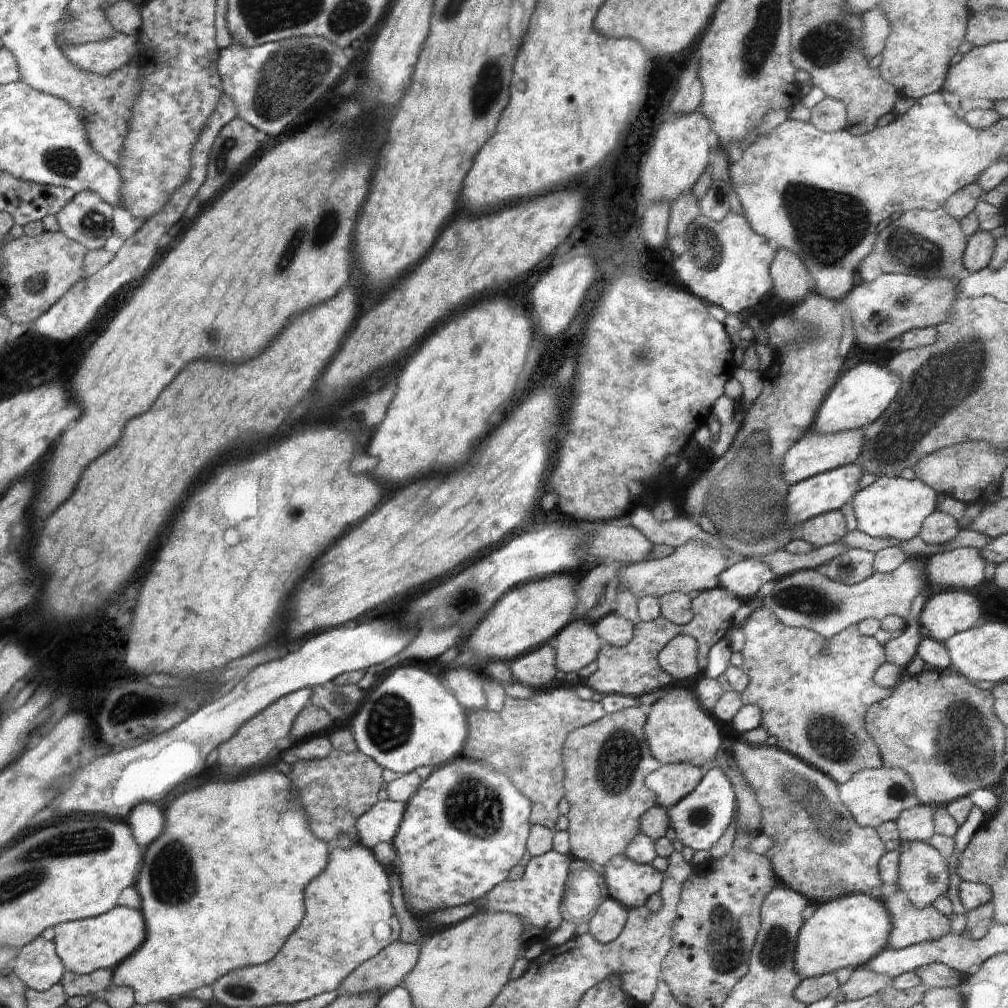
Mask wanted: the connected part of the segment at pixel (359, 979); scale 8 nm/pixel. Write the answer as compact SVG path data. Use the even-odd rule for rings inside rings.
M420 942L389 944L373 959L361 964L340 986L341 994L366 991L386 992L398 987L417 966L421 955Z

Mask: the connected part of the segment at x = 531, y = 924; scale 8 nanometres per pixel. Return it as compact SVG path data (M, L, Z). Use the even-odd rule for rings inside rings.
M552 849L546 854L534 856L528 862L524 869L524 876L520 880L505 880L497 884L497 887L493 888L489 895L484 898L483 907L478 909L487 912L518 914L518 918L526 926L526 930L522 932L524 946L536 944L536 942L543 941L554 930L558 930L560 924L562 924L560 904L562 904L562 898L564 898L568 872L570 872L570 858L568 858L568 855L563 855Z

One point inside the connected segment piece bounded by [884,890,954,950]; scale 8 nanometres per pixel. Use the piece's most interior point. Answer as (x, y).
(911, 925)

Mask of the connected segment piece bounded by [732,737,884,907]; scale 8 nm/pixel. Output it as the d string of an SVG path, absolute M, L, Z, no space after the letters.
M737 737L733 751L736 768L742 772L748 786L756 792L756 800L762 808L760 832L772 836L772 847L763 855L770 860L773 874L778 876L778 880L806 896L813 907L848 894L862 893L880 899L883 840L878 838L879 834L876 834L874 828L860 828L853 813L842 804L842 800L838 800L838 784L832 782L833 777L824 776L823 772L778 746L752 746Z

